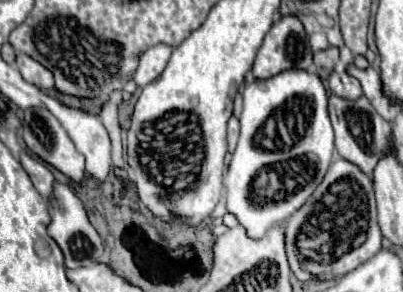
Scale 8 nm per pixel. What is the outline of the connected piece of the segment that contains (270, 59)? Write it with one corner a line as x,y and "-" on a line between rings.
282,16
272,24
256,54
252,74
254,78
270,78
288,68
314,68
312,48
308,44
304,26
300,20
296,20
296,16

